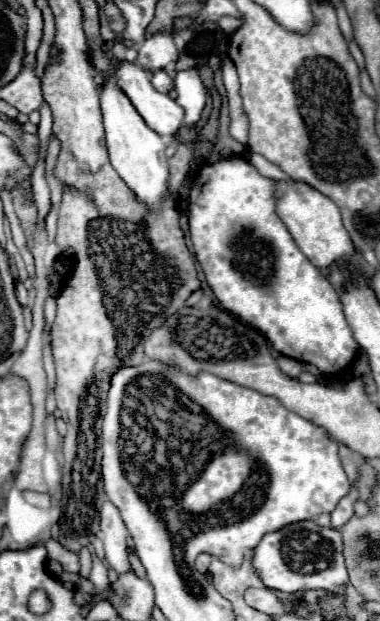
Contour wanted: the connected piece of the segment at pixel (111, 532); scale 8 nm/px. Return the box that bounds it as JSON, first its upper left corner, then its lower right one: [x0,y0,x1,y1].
[99,501,133,575]

